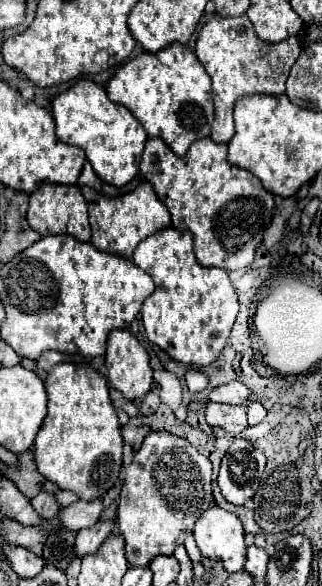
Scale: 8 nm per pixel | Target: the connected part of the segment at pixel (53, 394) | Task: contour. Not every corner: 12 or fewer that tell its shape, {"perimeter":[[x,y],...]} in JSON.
{"perimeter":[[87,365],[47,373],[37,471],[83,501],[121,473],[107,379]]}

